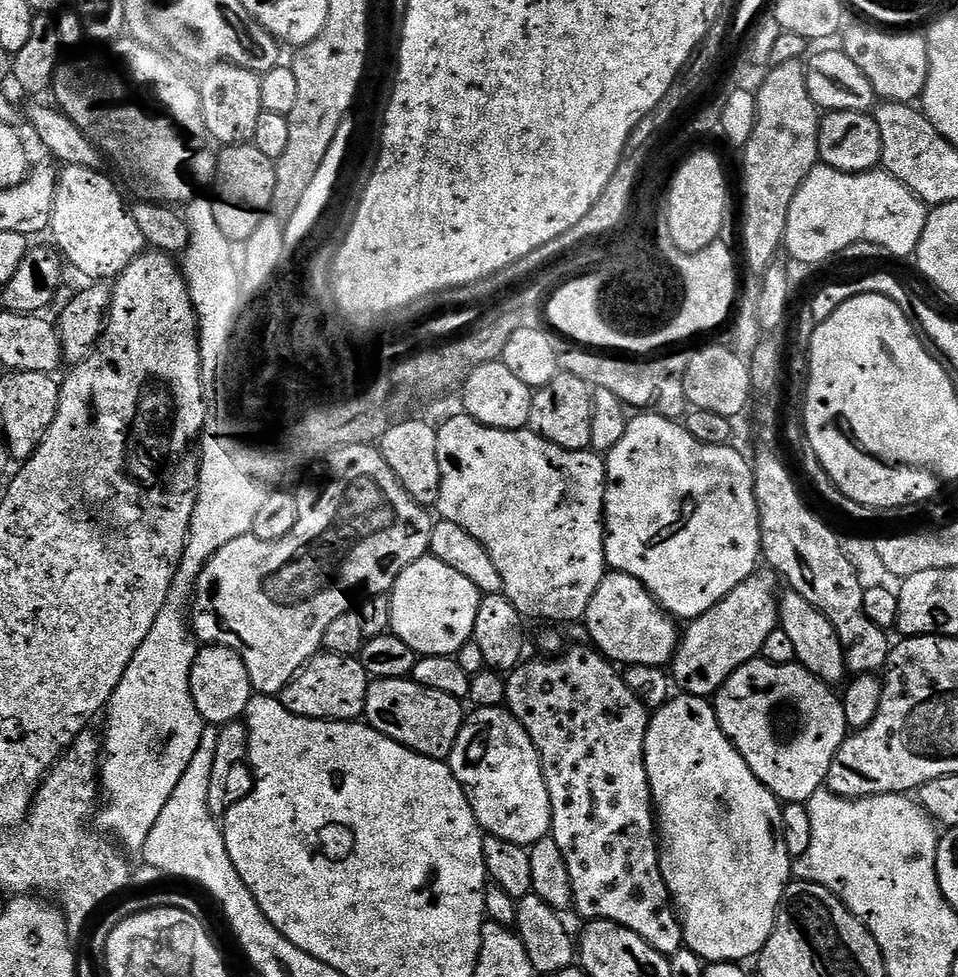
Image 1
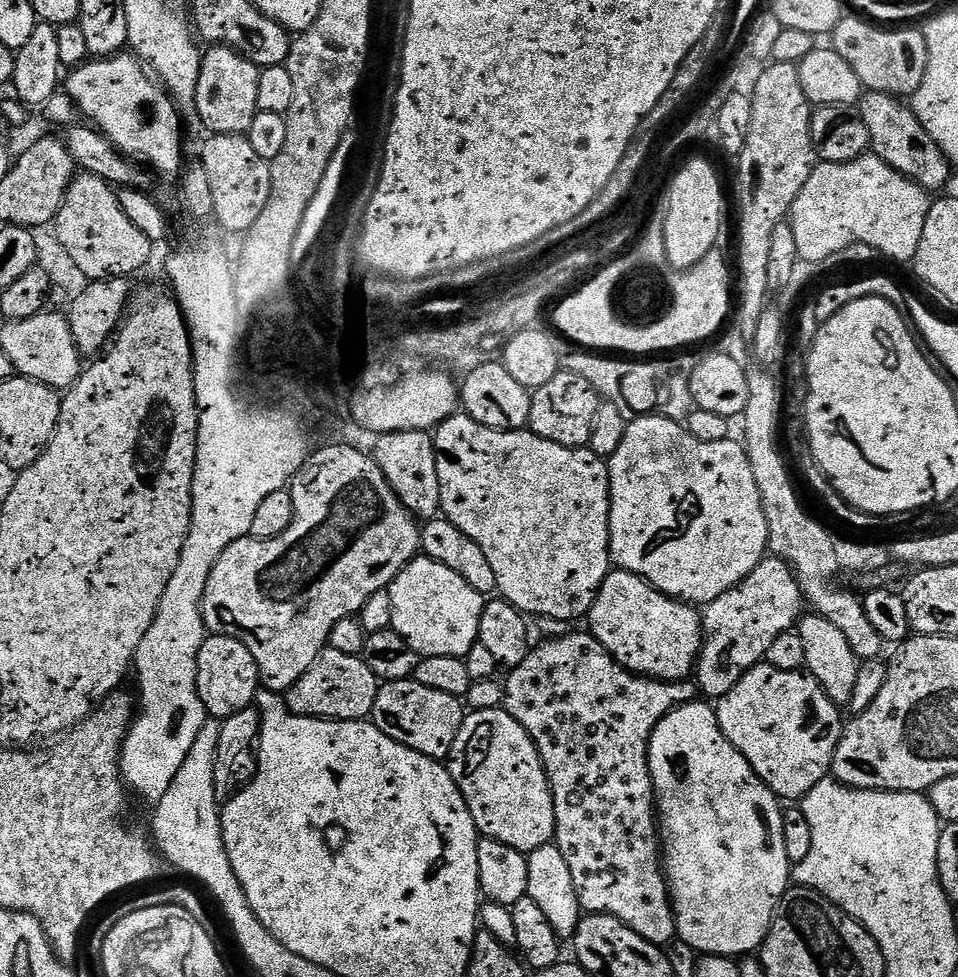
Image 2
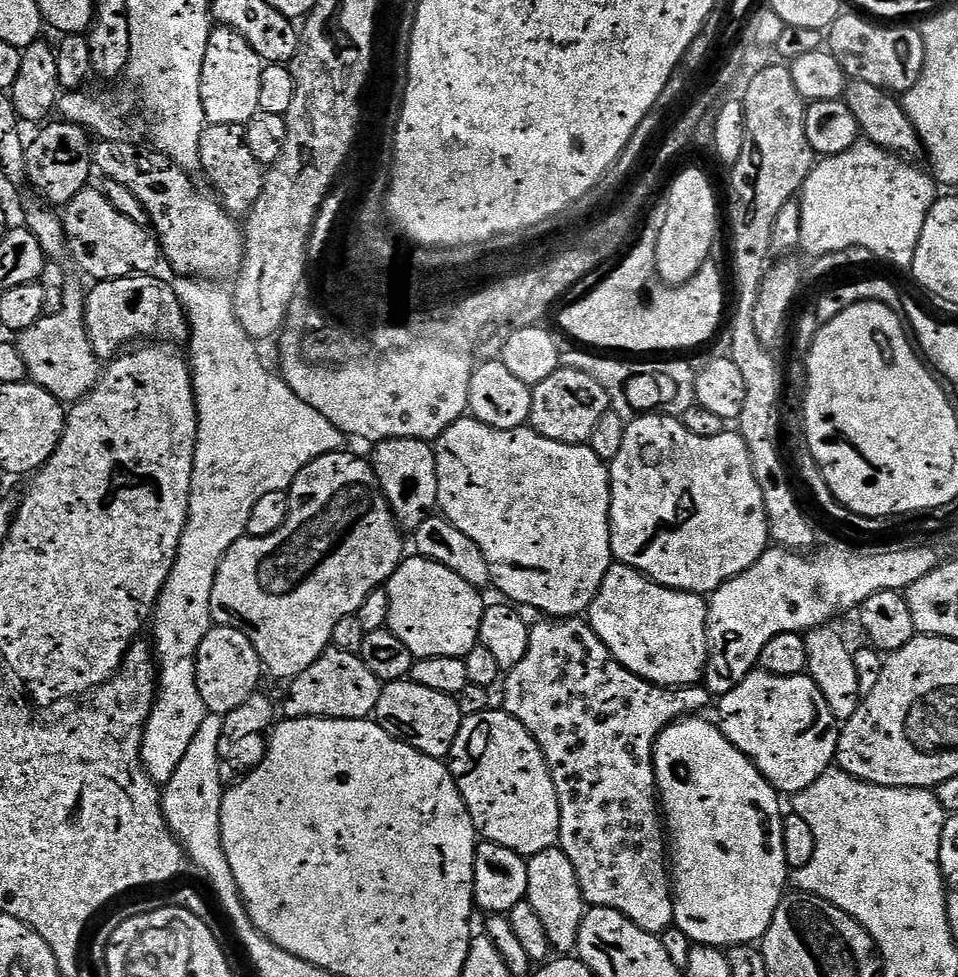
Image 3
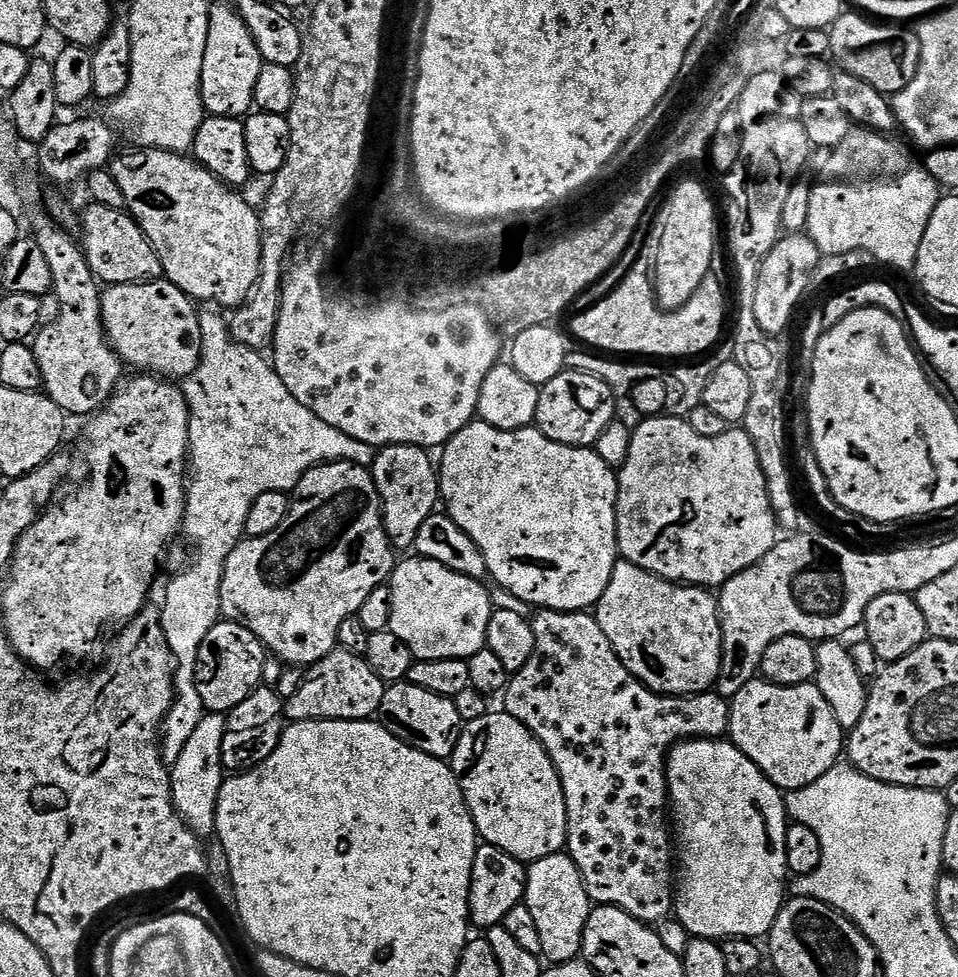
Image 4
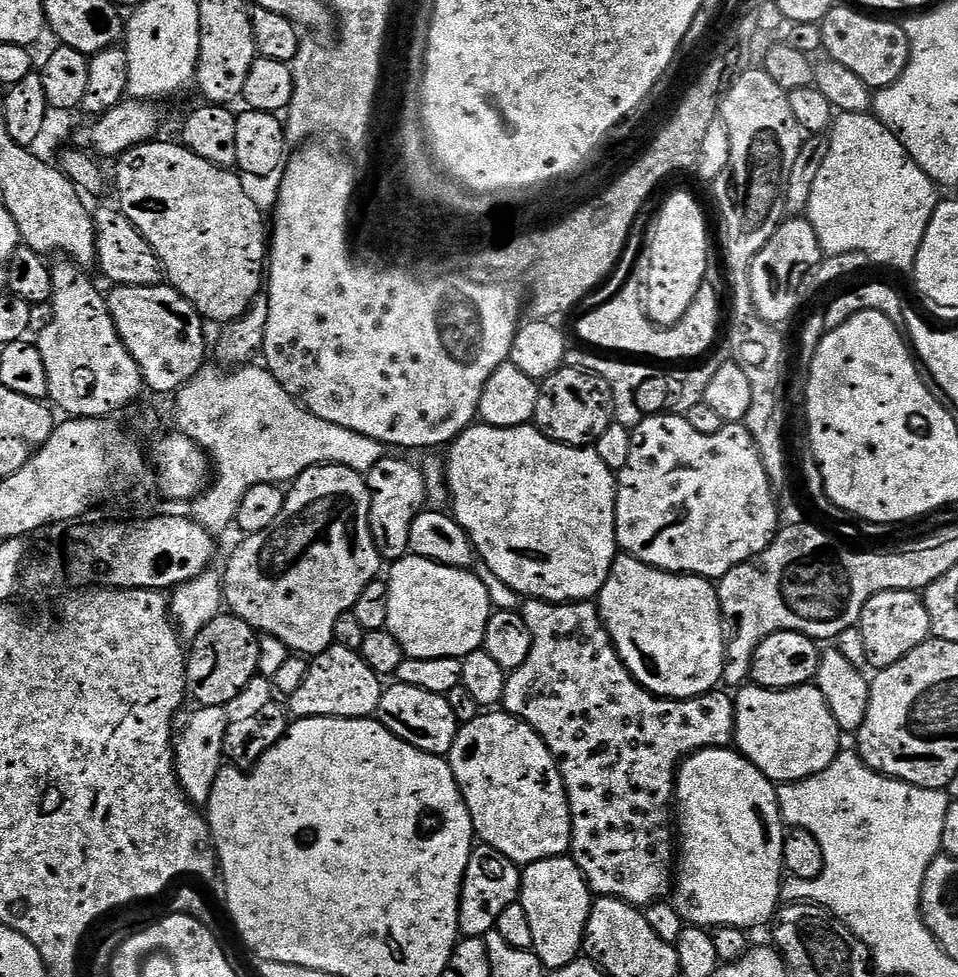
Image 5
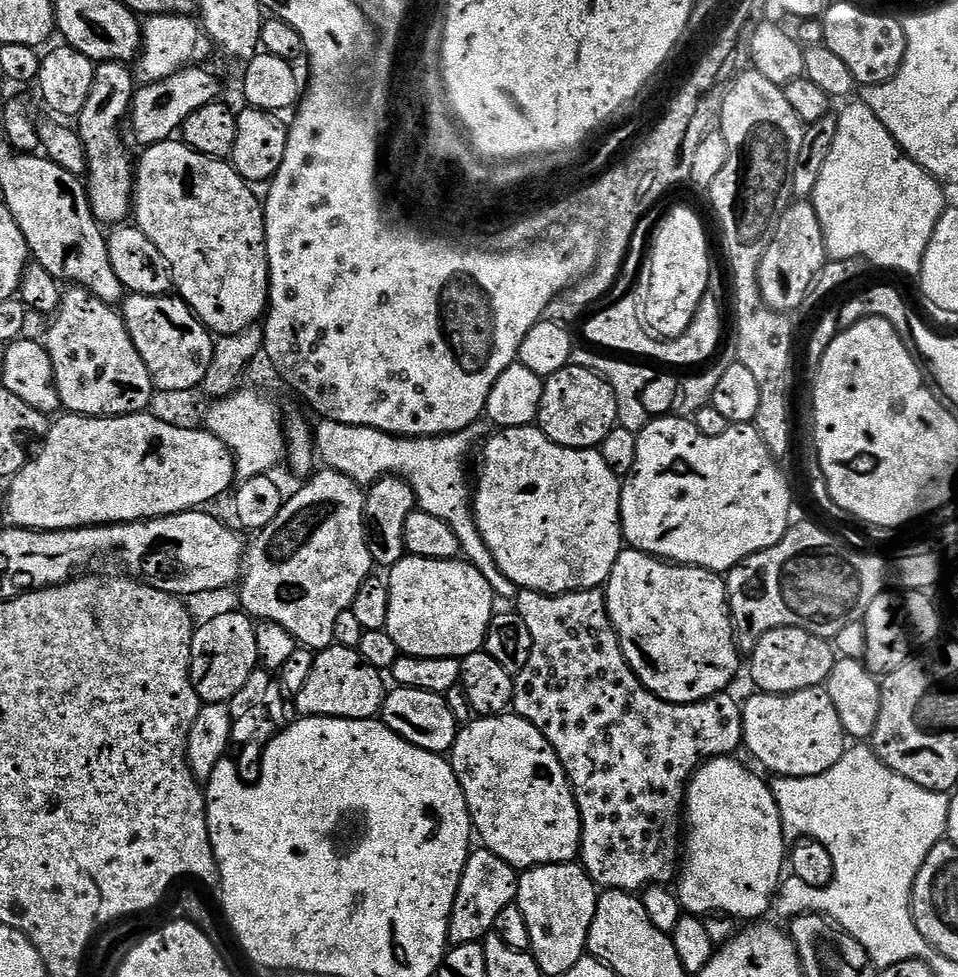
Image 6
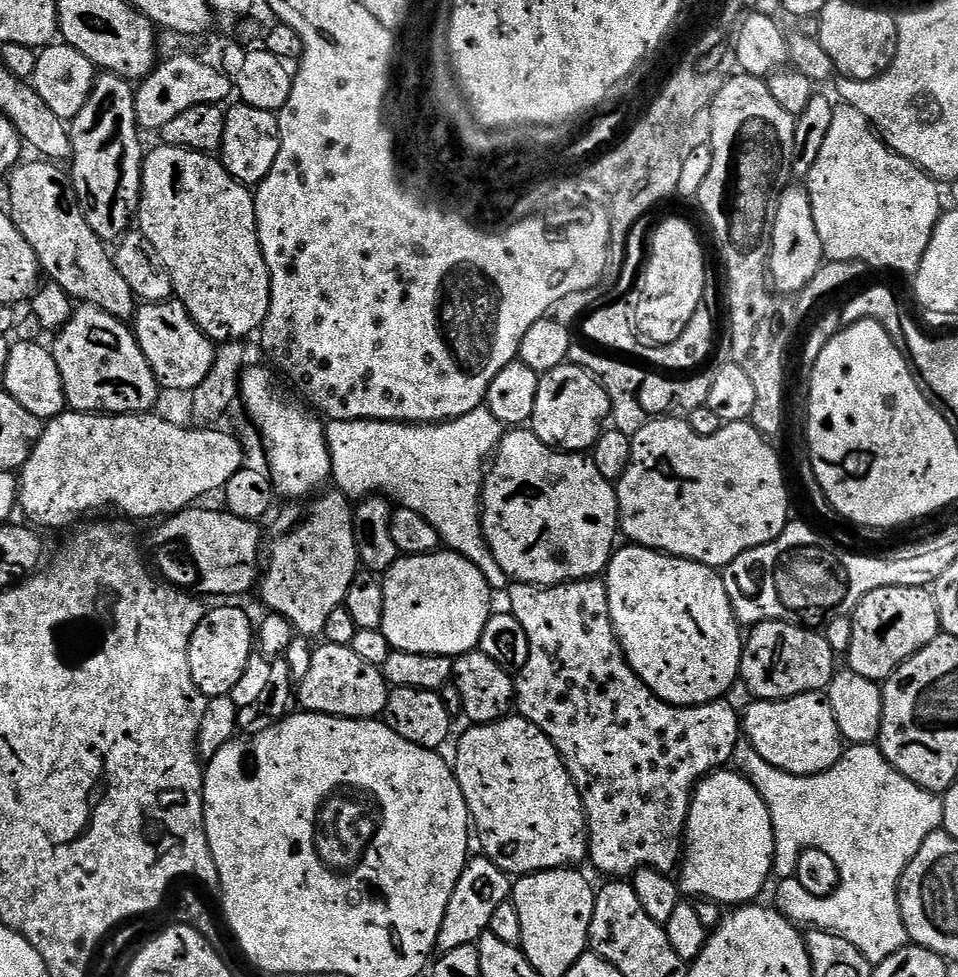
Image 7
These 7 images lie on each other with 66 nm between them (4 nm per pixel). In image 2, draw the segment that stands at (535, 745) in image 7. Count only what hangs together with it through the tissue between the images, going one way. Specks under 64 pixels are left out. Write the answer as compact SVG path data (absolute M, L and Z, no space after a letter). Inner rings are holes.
M503 707L469 711L446 761L481 837L497 840L522 853L553 843L556 815L552 788L536 744Z

